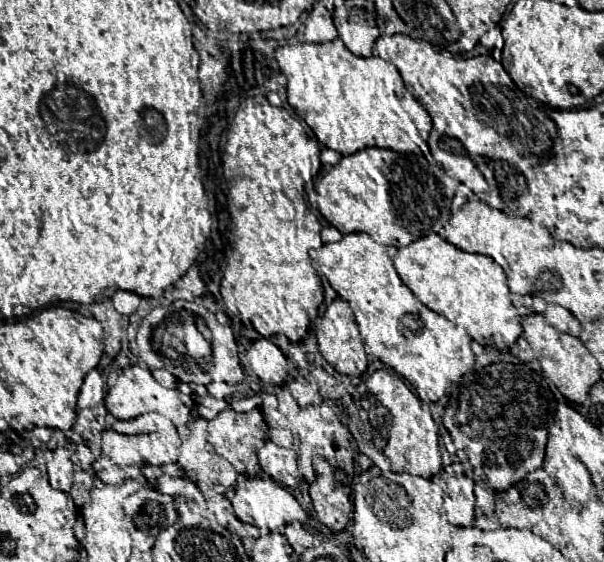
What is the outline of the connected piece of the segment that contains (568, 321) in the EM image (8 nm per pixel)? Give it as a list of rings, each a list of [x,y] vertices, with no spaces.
[[[547,306],[543,318],[547,320],[547,324],[551,324],[557,332],[563,332],[563,334],[569,334],[573,338],[579,336],[581,332],[581,326],[579,322],[575,320],[575,316],[571,316],[565,308],[561,306]]]

